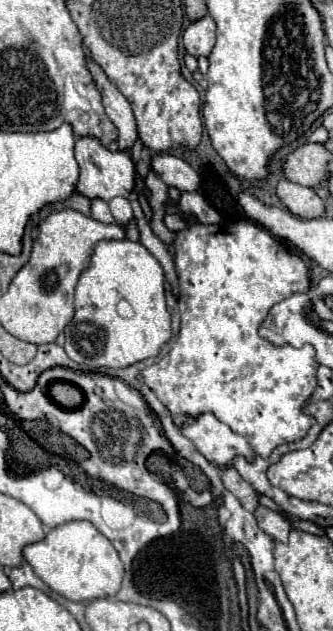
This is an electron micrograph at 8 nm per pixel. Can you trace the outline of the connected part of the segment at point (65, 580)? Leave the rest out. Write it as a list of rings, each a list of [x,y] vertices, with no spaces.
[[[70,521],[54,527],[42,541],[24,547],[24,559],[52,591],[72,601],[114,597],[124,577],[124,565],[114,545],[88,521]]]

